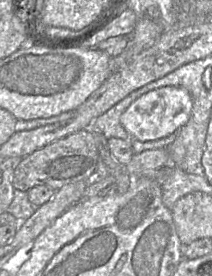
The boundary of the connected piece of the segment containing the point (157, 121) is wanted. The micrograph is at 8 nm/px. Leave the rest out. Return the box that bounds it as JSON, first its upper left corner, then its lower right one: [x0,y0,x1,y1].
[120,86,192,141]

